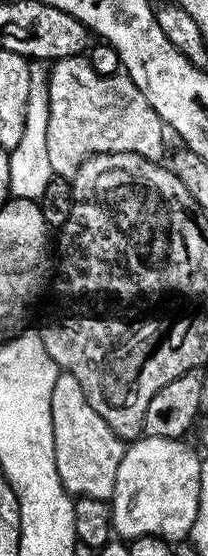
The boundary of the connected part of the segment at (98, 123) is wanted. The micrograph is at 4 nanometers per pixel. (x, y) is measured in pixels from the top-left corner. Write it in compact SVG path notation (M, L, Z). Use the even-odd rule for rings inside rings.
M81 55L57 60L49 68L46 81L46 136L48 137L48 161L52 164L55 176L73 180L80 165L89 156L127 151L145 159L161 160L162 142L167 132L162 118L148 105L148 97L136 89L130 76L125 73L101 75L92 69L89 58Z

